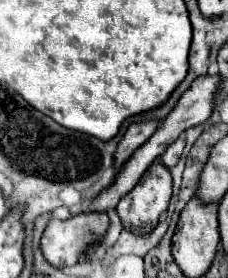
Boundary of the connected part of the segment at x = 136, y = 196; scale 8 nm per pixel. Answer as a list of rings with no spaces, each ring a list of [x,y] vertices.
[[[156,160],[140,182],[130,190],[116,206],[122,226],[134,234],[146,234],[154,230],[160,214],[168,208],[172,196],[172,174]]]

